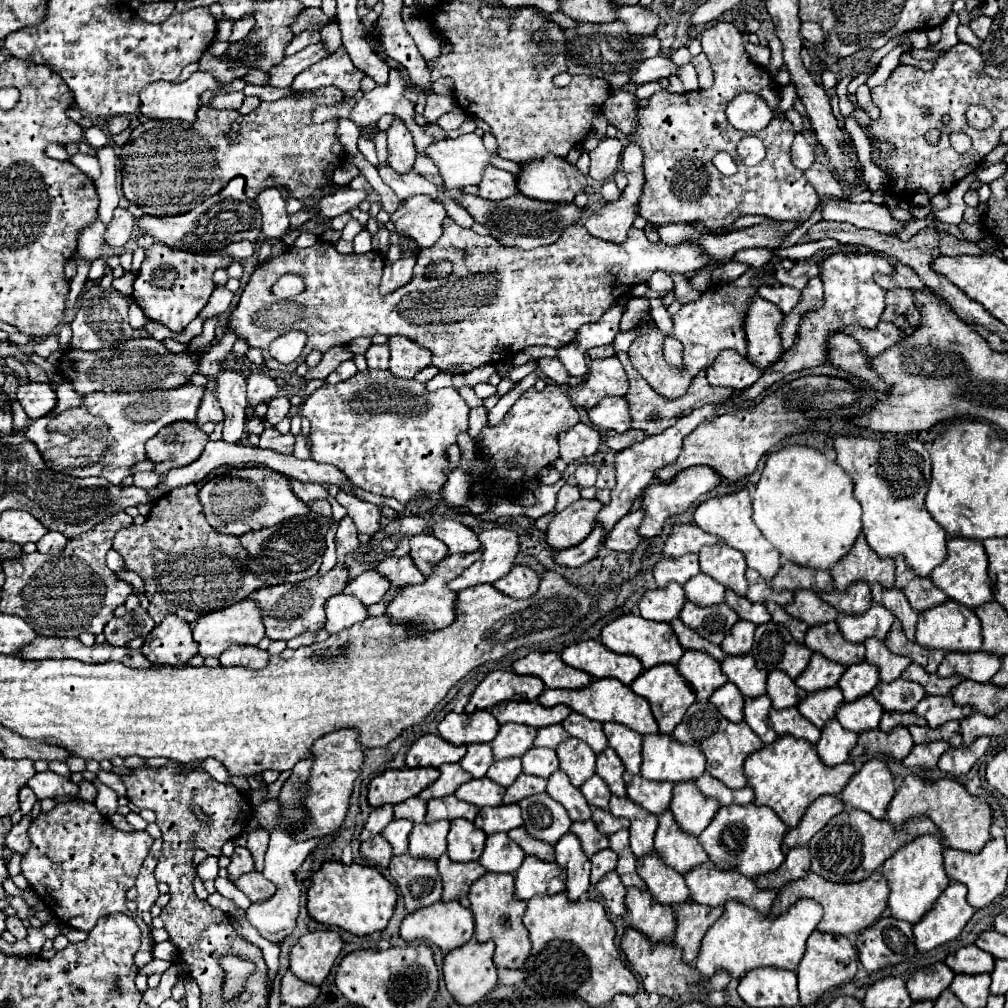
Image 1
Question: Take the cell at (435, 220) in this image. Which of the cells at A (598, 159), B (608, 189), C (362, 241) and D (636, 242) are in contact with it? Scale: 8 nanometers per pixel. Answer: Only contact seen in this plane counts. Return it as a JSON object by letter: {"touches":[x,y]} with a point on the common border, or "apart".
{"A":"apart","B":"apart","C":"apart","D":{"touches":[437,240]}}

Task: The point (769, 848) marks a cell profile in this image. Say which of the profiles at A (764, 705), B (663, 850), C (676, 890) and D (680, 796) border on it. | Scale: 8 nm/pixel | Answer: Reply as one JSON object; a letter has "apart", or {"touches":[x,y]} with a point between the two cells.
{"A":"apart","B":{"touches":[703,849]},"C":"apart","D":{"touches":[710,823]}}

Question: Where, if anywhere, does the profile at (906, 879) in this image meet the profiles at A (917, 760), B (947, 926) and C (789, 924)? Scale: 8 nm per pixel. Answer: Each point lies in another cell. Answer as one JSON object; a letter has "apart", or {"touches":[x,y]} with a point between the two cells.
{"A":"apart","B":{"touches":[933,904]},"C":"apart"}

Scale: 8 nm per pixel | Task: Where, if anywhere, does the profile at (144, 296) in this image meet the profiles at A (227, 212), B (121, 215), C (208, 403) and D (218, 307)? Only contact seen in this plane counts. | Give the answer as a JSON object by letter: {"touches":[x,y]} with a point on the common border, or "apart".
{"A":{"touches":[185,249]},"B":"apart","C":"apart","D":{"touches":[207,302]}}

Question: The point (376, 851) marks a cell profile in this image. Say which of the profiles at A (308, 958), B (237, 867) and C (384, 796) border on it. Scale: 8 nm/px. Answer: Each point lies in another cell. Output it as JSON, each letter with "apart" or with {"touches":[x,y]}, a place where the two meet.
{"A":"apart","B":"apart","C":"apart"}

